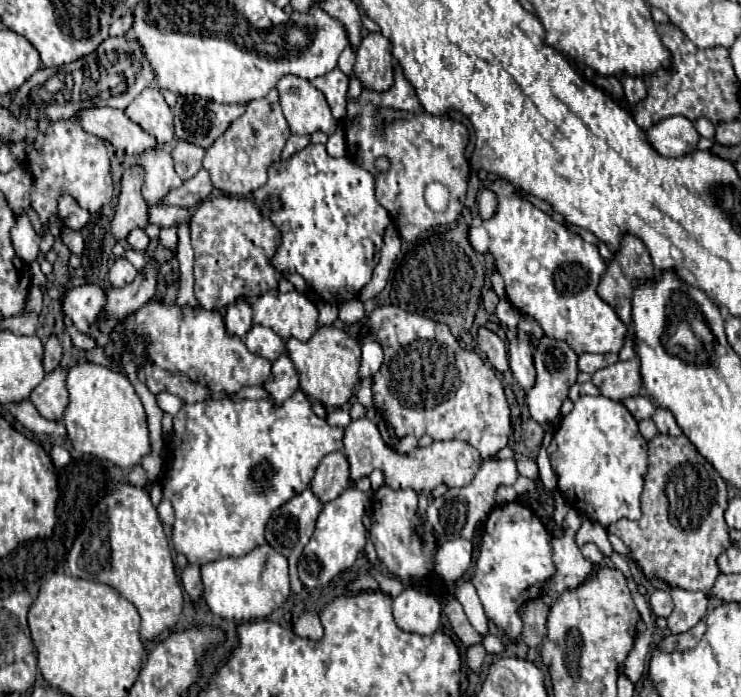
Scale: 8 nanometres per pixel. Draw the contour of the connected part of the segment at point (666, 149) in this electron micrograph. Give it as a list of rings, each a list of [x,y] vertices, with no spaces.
[[[681,115],[667,117],[645,131],[647,143],[663,157],[679,157],[695,151],[699,133],[693,123]]]

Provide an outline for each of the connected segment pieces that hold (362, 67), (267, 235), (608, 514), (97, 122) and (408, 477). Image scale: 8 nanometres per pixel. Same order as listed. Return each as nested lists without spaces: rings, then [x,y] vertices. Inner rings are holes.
[[[369,33],[357,51],[355,75],[363,87],[387,91],[393,85],[393,55],[391,43],[381,33]]]
[[[229,195],[209,197],[193,213],[189,225],[191,225],[191,245],[195,249],[195,297],[205,309],[223,311],[237,297],[255,297],[263,295],[265,291],[277,289],[281,273],[275,271],[271,259],[281,245],[281,231],[269,217],[265,217],[255,207],[255,203]]]
[[[603,395],[579,397],[575,401],[573,411],[561,419],[561,425],[553,435],[551,447],[555,447],[555,453],[551,453],[553,457],[549,457],[551,467],[557,475],[559,489],[563,491],[565,499],[571,503],[573,509],[579,509],[591,521],[599,521],[603,527],[609,527],[611,523],[623,517],[627,519],[641,517],[639,499],[647,473],[647,441],[641,437],[637,421],[621,401],[611,401]]]
[[[85,109],[79,113],[77,121],[87,133],[107,139],[115,149],[123,149],[129,155],[141,155],[149,149],[165,149],[165,145],[159,145],[153,135],[145,133],[119,109]]]
[[[367,417],[351,421],[343,429],[343,445],[345,455],[351,465],[351,481],[355,483],[359,477],[369,475],[373,469],[381,469],[385,475],[385,483],[391,489],[415,489],[417,493],[429,493],[433,487],[445,483],[447,487],[465,487],[473,481],[475,473],[481,467],[479,451],[465,441],[433,441],[429,447],[417,447],[409,455],[399,455],[395,449],[383,443],[379,429]]]

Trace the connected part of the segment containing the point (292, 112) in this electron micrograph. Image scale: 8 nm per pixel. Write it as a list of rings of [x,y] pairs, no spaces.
[[[287,75],[277,83],[277,89],[285,119],[293,133],[313,135],[315,131],[323,131],[331,135],[335,131],[337,121],[331,115],[325,95],[309,81]]]

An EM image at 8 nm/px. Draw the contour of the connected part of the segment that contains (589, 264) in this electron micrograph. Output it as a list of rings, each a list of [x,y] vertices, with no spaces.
[[[497,179],[489,189],[497,193],[499,209],[495,217],[469,231],[469,241],[475,251],[495,257],[511,305],[531,315],[547,337],[567,341],[579,355],[619,353],[627,339],[627,325],[597,295],[599,277],[607,269],[597,245],[583,241],[577,233],[569,233],[565,225],[533,207],[517,195],[509,181]]]

